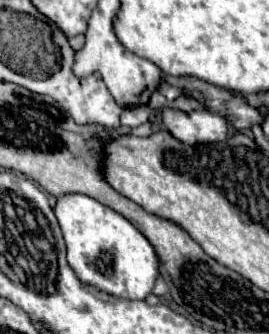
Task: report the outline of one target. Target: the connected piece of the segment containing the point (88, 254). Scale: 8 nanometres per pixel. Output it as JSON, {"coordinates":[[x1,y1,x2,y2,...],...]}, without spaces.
{"coordinates":[[84,194,60,196,54,214,66,240,68,264,80,280,126,300,144,300,152,292,158,258,152,244,124,216]]}

